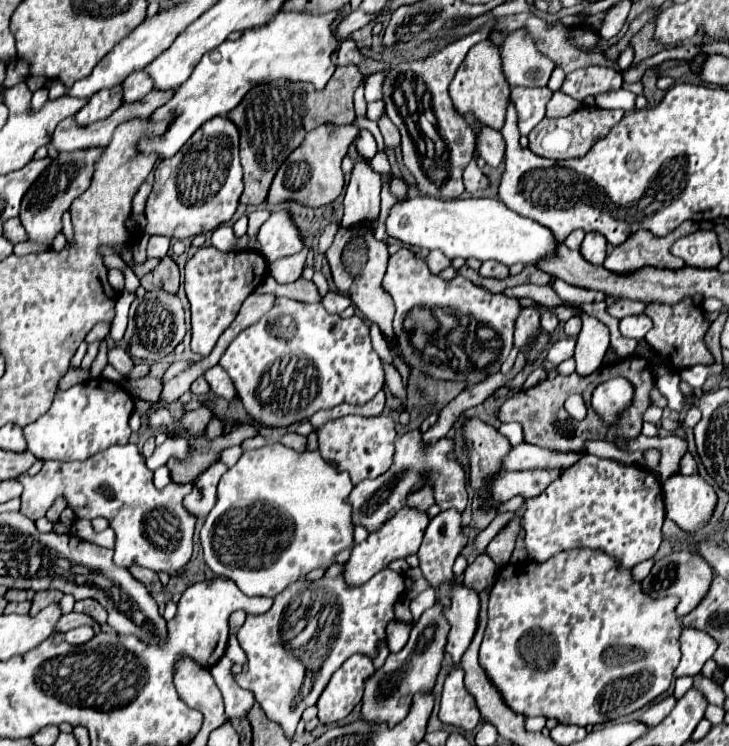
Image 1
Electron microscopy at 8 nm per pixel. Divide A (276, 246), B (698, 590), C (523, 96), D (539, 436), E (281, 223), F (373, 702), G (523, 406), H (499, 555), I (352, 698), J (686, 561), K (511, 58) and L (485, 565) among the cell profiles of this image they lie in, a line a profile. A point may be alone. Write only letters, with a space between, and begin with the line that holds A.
A E
B J
C
D G
F
H
I
K
L

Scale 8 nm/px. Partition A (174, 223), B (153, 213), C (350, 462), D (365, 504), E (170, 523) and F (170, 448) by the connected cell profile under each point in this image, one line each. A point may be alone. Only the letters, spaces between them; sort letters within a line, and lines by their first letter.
A B
C
D
E
F

